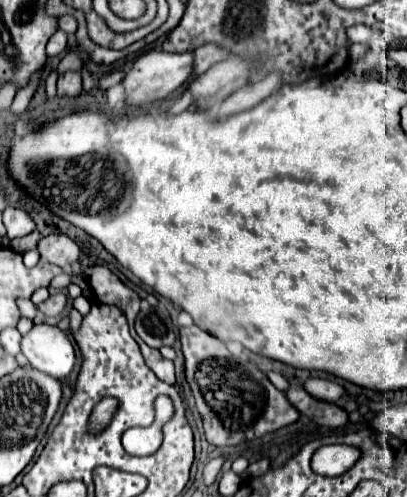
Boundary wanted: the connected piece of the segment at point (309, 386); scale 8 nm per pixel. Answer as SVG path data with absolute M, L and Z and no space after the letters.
M313 377L313 379L307 379L305 381L305 391L319 399L319 401L337 401L341 395L343 395L343 389L335 383L335 381L329 381L329 379L321 379L321 377Z

